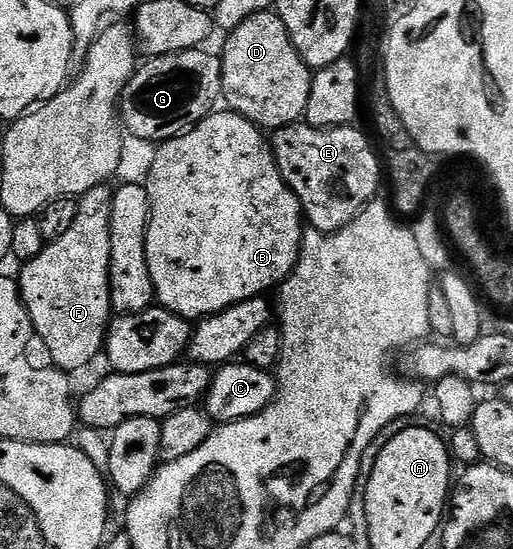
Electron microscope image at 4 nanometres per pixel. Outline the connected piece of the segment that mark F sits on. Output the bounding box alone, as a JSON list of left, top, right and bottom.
[17,183,114,374]

